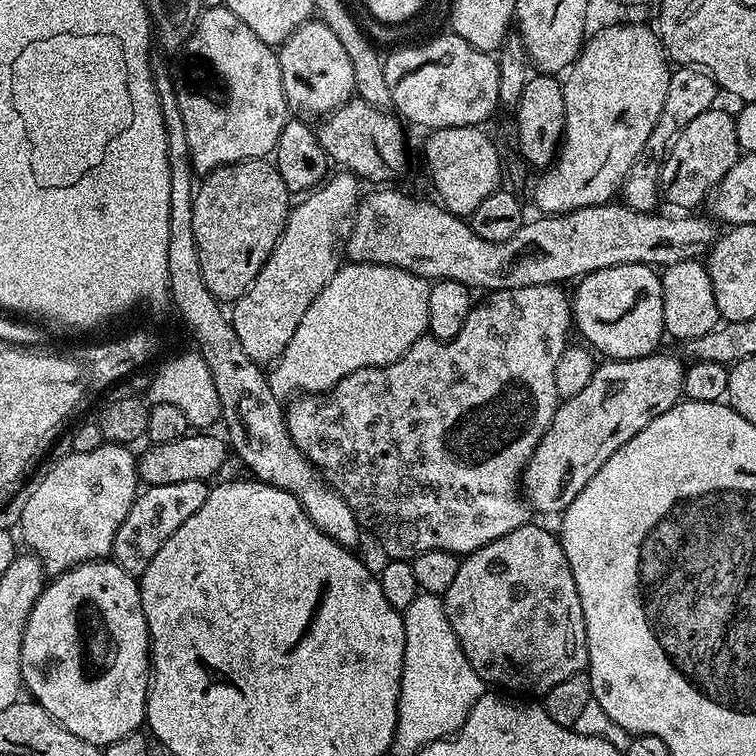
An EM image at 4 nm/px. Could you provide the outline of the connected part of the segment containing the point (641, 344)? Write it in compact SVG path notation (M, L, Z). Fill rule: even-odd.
M619 264L606 270L590 272L580 277L575 285L576 296L571 297L572 318L575 331L585 336L583 339L601 357L610 360L633 360L653 355L660 344L660 336L665 335L662 318L662 282L660 272L650 264Z

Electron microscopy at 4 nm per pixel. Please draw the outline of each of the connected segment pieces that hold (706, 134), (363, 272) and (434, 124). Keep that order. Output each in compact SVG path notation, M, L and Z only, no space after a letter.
M720 106L707 108L690 126L686 126L676 135L672 141L672 147L668 149L668 155L664 157L664 165L660 168L660 190L665 201L677 204L680 210L696 210L700 203L707 201L722 182L726 170L734 166L742 155L742 149L738 142L738 130L736 129L735 115L730 111L723 112Z
M341 263L334 278L326 282L318 298L314 298L306 314L302 314L302 322L298 322L294 338L290 338L283 356L271 369L273 372L268 376L268 384L274 394L281 398L292 398L297 394L328 392L339 380L346 378L346 374L354 370L381 368L402 359L406 350L410 350L410 346L414 346L414 342L418 342L418 338L428 331L429 287L429 281L401 268L381 264Z
M447 35L436 36L413 48L400 48L383 57L395 115L409 125L421 124L424 130L480 126L501 107L496 56L470 46L458 35Z

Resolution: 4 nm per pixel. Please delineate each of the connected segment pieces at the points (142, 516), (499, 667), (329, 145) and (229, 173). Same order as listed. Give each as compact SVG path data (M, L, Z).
M202 480L147 485L130 506L130 514L122 518L118 534L114 534L111 559L119 568L126 570L126 574L137 578L146 574L146 566L150 566L154 554L162 550L166 538L170 538L170 534L174 534L174 530L178 530L178 526L182 526L190 514L196 513L202 507L202 502L206 502L208 490L209 485Z
M529 522L467 553L460 561L450 590L444 592L442 599L446 618L450 618L450 626L470 666L474 666L485 685L540 698L554 690L558 682L566 682L566 678L587 669L588 643L582 602L578 598L578 586L574 586L574 574L570 574L570 562L566 562L566 554L555 531L547 532L536 522Z
M353 98L323 117L319 124L320 145L322 150L326 150L329 161L333 165L340 164L336 166L351 172L361 181L373 180L376 183L373 185L380 186L385 182L392 182L395 176L400 176L407 170L408 144L404 141L405 125L391 111Z
M264 158L227 164L207 173L201 180L204 181L201 184L199 181L194 192L193 226L202 281L217 301L235 302L246 294L246 290L270 258L274 246L284 235L284 223L288 220L290 211L290 194L286 190L286 182L282 182L282 174L278 174L275 163Z

